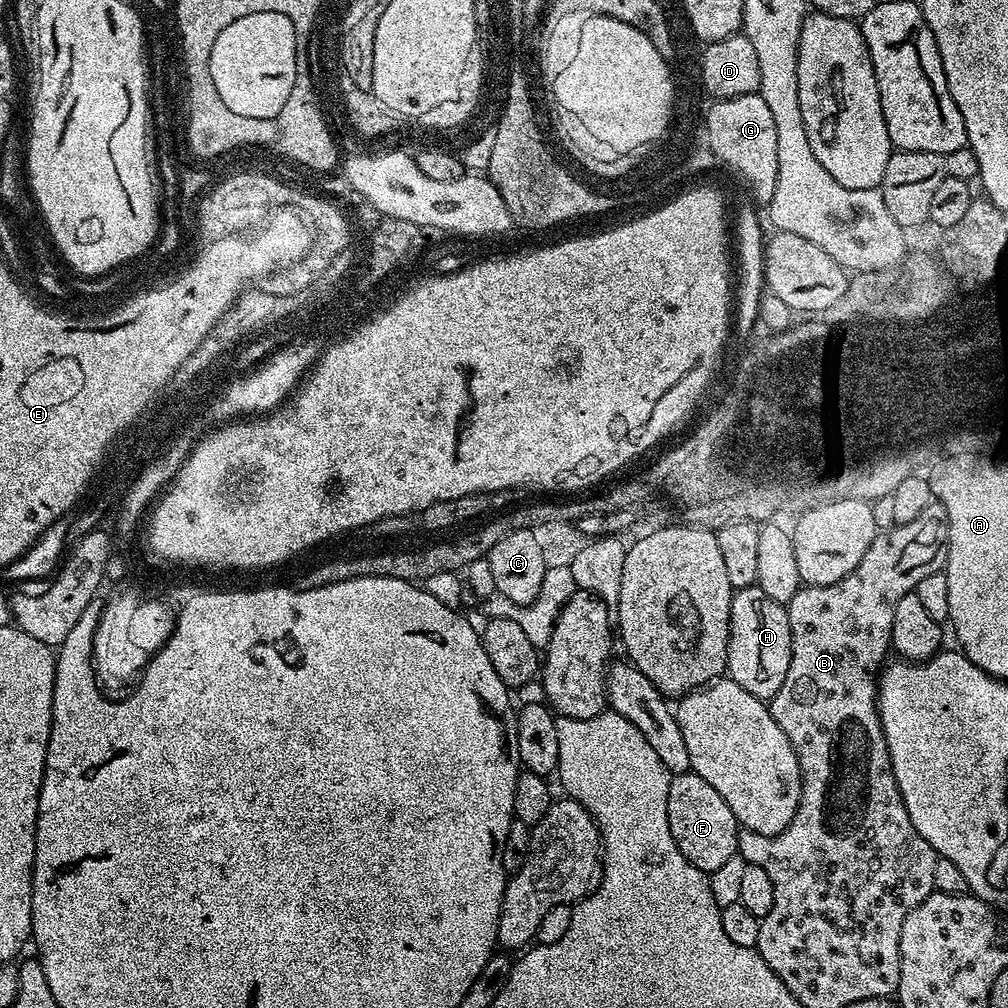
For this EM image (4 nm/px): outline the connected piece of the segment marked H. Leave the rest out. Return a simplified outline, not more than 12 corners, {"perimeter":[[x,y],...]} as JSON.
{"perimeter":[[735,589],[727,679],[770,702],[791,657],[787,607]]}

